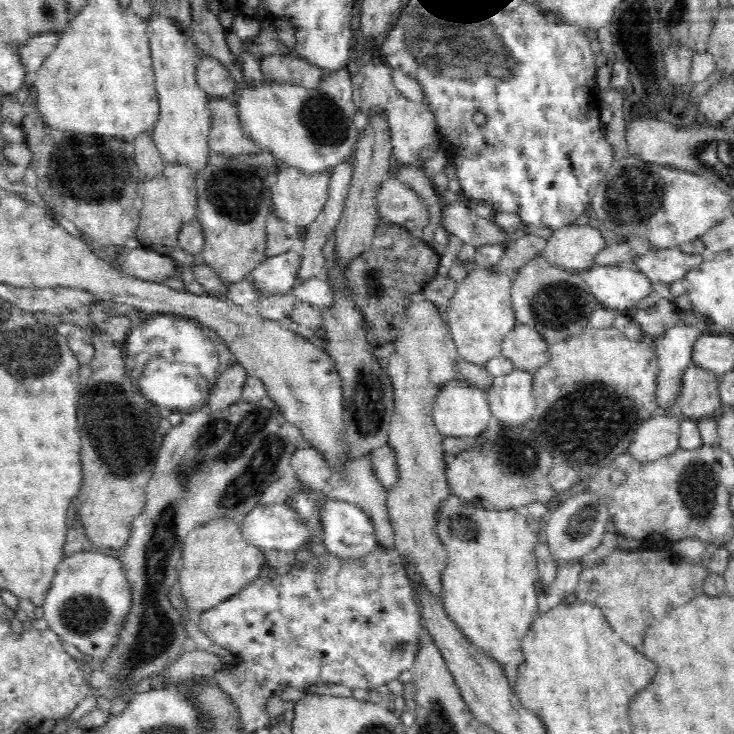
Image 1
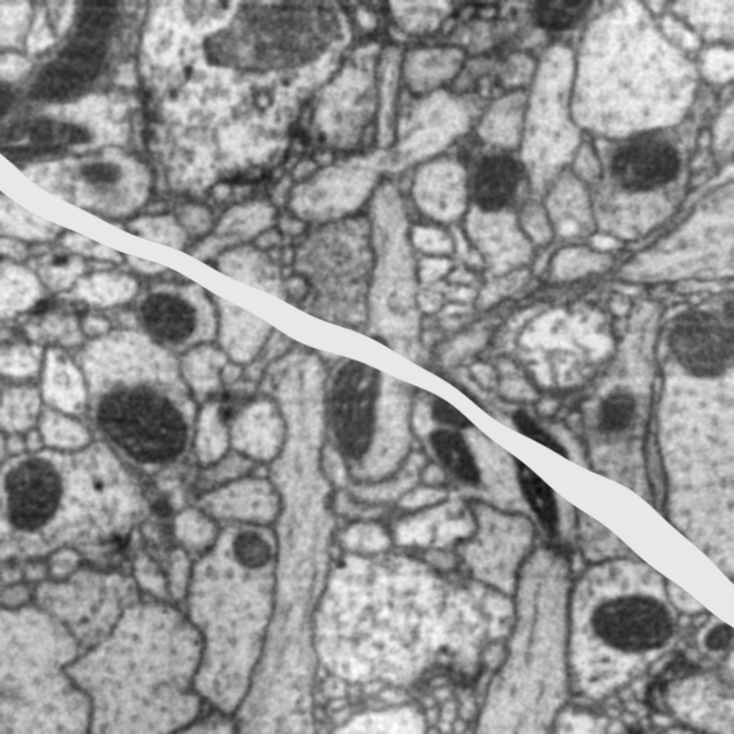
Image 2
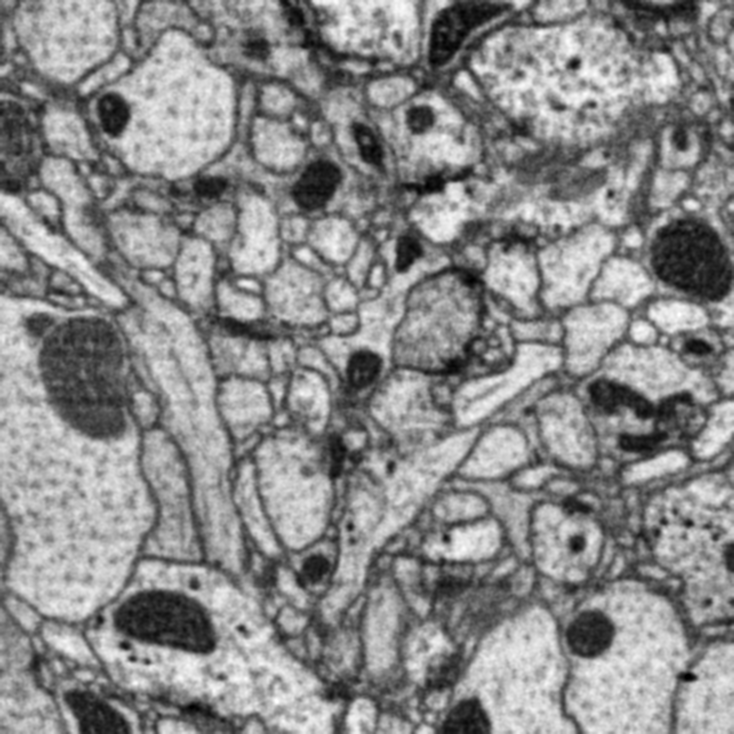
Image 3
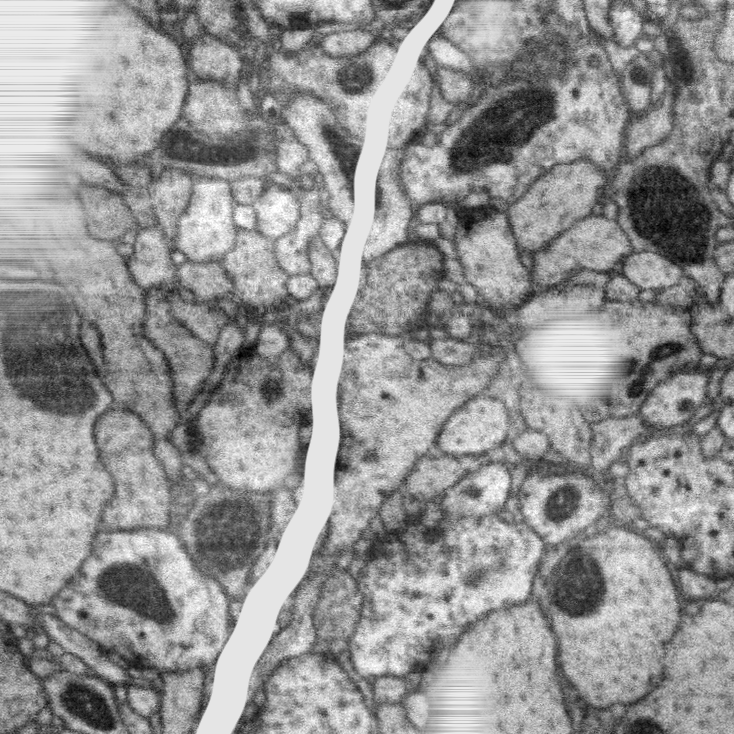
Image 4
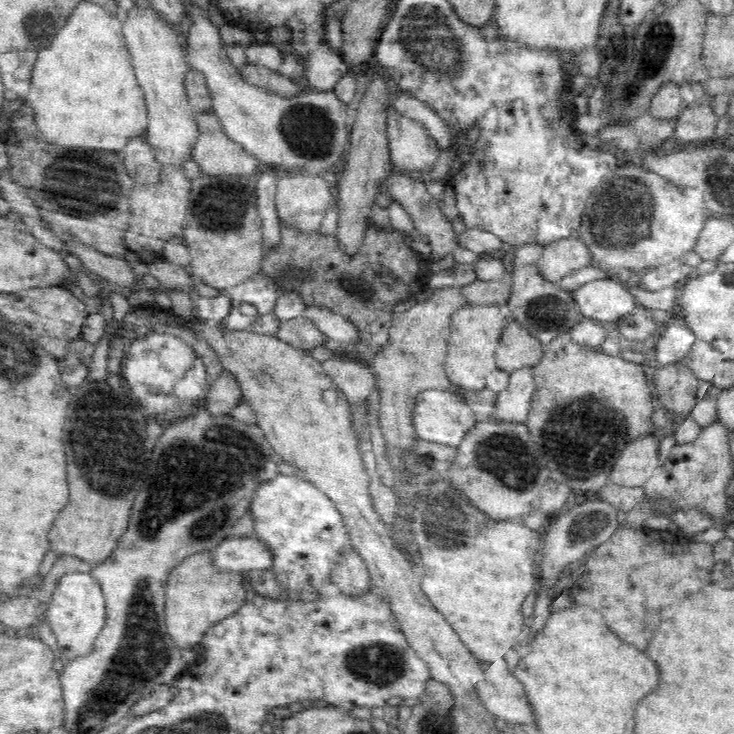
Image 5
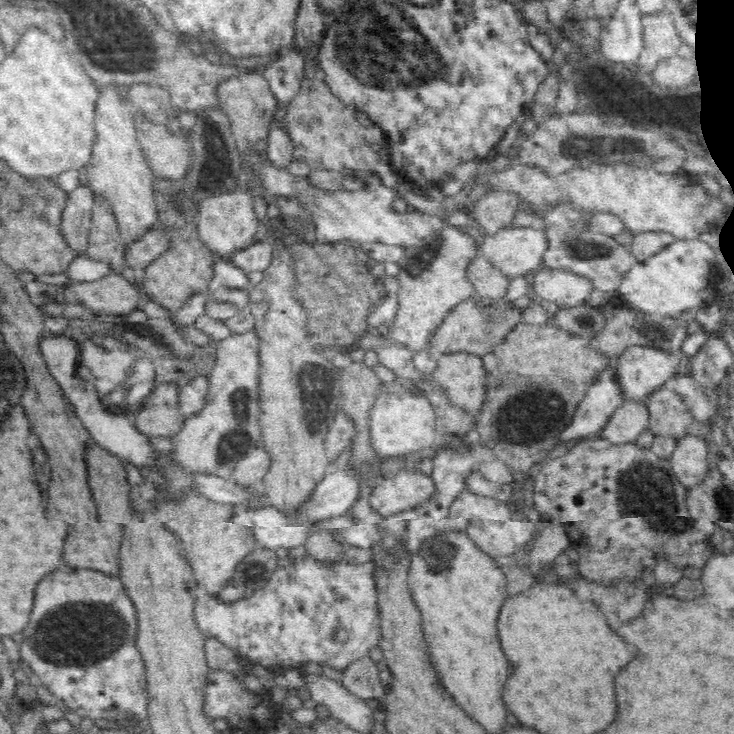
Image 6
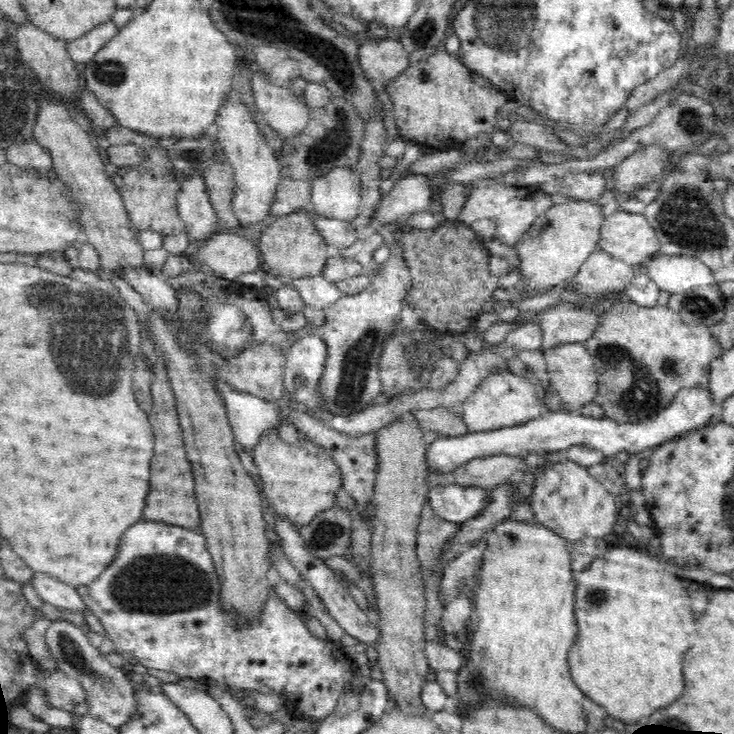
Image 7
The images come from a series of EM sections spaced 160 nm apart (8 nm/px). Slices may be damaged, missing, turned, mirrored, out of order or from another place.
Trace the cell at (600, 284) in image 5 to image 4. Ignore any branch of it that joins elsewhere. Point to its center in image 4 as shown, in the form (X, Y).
(650, 272)

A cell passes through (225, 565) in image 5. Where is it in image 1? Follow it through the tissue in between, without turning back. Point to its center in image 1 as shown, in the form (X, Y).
(279, 528)

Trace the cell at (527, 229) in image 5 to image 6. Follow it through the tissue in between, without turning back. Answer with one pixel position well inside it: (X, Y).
(444, 80)

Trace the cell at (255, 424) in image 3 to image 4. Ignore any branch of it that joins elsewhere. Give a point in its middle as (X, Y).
(191, 362)

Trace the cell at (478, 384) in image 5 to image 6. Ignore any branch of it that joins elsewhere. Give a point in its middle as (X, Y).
(434, 277)

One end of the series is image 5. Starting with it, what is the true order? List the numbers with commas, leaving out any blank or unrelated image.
5, 1, 2, 6, 7, 3, 4

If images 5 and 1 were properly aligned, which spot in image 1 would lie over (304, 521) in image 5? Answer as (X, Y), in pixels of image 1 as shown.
(312, 510)

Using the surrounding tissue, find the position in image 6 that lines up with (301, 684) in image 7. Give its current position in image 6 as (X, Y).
(238, 718)

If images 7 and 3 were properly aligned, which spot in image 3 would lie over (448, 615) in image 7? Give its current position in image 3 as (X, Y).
(436, 658)

